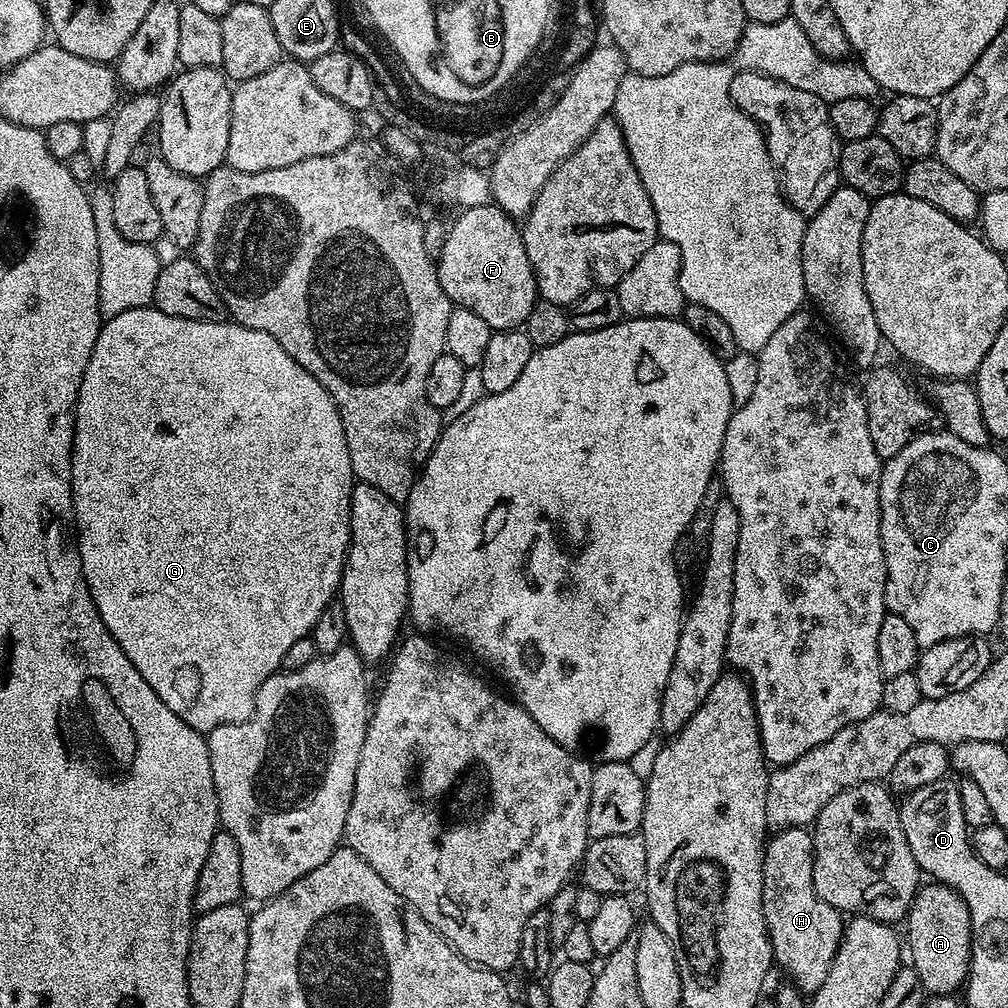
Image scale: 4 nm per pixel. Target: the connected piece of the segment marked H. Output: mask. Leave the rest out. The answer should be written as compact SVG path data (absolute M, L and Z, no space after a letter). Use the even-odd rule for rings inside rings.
M807 827L784 828L765 843L762 874L762 914L770 938L772 959L788 975L785 977L796 985L797 990L805 994L818 991L822 982L826 982L826 974L830 974L830 966L836 957L840 940L844 937L846 923L841 912L830 906L830 902L818 898L814 890L813 855L812 833Z

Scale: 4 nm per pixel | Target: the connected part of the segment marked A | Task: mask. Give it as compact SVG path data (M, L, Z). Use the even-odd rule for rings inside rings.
M928 882L916 893L906 917L906 952L912 955L910 966L917 972L925 993L933 997L951 997L965 987L971 966L971 914L966 902L952 888Z

